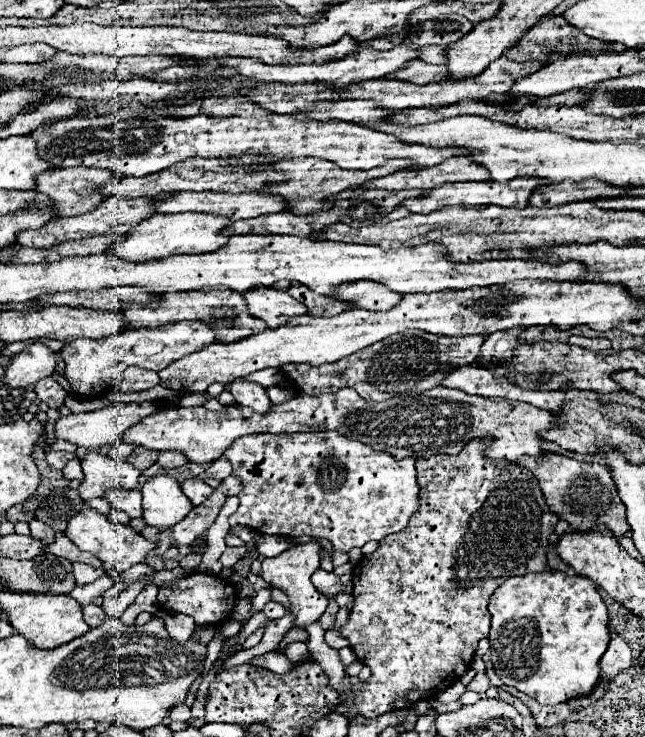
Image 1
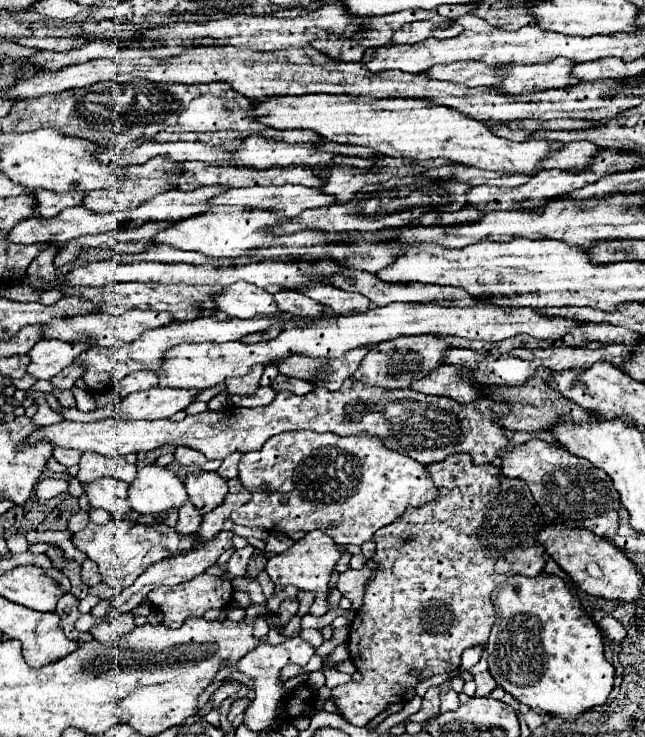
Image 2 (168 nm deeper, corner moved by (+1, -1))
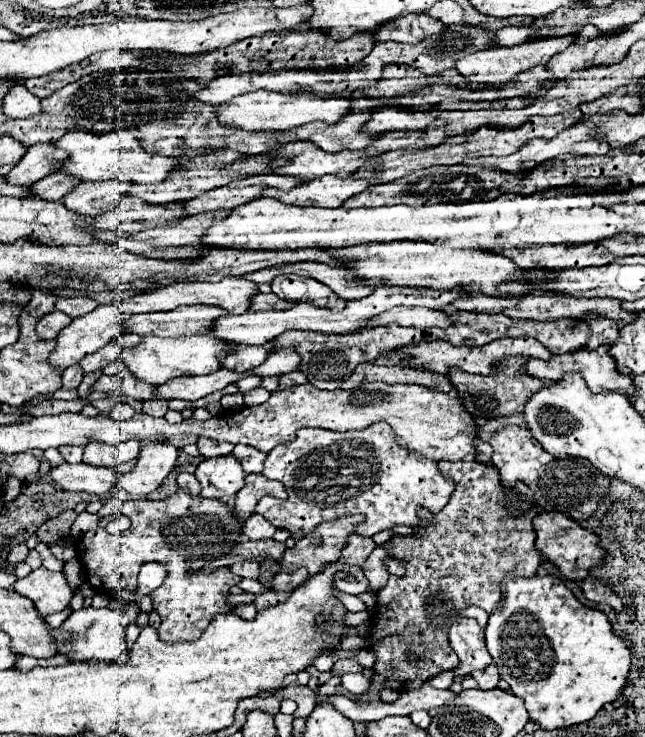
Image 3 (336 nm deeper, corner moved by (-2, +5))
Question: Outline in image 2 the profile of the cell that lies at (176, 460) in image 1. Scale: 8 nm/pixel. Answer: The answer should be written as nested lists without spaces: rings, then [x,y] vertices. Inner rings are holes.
[[[186,446],[176,448],[174,462],[178,462],[180,466],[198,466],[200,470],[216,470],[222,464],[222,460],[208,460],[200,452],[196,452],[192,448],[186,448]]]

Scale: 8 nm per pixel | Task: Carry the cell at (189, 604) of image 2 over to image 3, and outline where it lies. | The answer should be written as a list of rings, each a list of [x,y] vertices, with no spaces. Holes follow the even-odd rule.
[[[179,488],[175,494],[159,502],[123,502],[121,512],[125,512],[125,516],[129,516],[131,520],[131,526],[123,534],[113,536],[107,532],[107,524],[111,522],[109,516],[101,520],[97,530],[87,532],[77,542],[77,554],[79,560],[83,560],[83,566],[85,564],[88,582],[103,594],[106,594],[106,590],[133,592],[137,588],[139,568],[145,562],[161,562],[163,566],[167,566],[167,578],[157,590],[151,592],[153,610],[161,616],[159,638],[163,642],[189,642],[199,638],[199,634],[207,630],[215,614],[227,614],[231,610],[227,596],[229,588],[239,582],[239,576],[235,576],[229,568],[219,568],[215,574],[205,576],[197,576],[193,572],[201,570],[201,566],[205,566],[205,562],[209,562],[211,558],[221,558],[223,554],[229,554],[231,546],[243,542],[245,522],[231,514],[229,504],[221,500],[193,496],[187,488]]]

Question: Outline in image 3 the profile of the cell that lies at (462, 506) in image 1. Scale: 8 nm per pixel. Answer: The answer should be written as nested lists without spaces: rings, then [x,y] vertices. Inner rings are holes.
[[[459,460],[459,462],[439,462],[439,470],[441,470],[441,474],[445,474],[447,478],[451,478],[451,480],[455,482],[455,490],[453,490],[453,494],[451,494],[449,504],[447,504],[439,514],[431,514],[431,512],[427,512],[425,508],[419,510],[419,514],[421,514],[421,518],[427,522],[427,526],[425,526],[425,528],[417,528],[417,536],[395,536],[393,540],[389,540],[389,542],[383,544],[383,546],[387,548],[389,556],[393,556],[393,558],[397,558],[397,560],[403,562],[403,566],[405,566],[407,572],[405,572],[403,578],[391,574],[387,586],[377,594],[377,612],[375,612],[375,616],[371,618],[371,638],[369,638],[369,640],[371,640],[371,650],[373,650],[375,656],[377,656],[377,664],[373,666],[371,690],[365,692],[365,694],[361,694],[361,700],[379,700],[379,692],[381,692],[383,688],[393,688],[393,690],[399,690],[399,692],[415,690],[415,688],[421,688],[429,678],[437,676],[439,672],[457,668],[459,658],[455,658],[455,652],[451,650],[449,640],[447,640],[447,630],[449,630],[449,626],[459,618],[457,612],[459,612],[461,608],[465,608],[465,606],[479,606],[479,608],[487,610],[487,612],[493,612],[493,610],[497,608],[497,604],[499,604],[499,598],[501,598],[499,584],[501,584],[505,578],[511,578],[511,576],[513,576],[513,578],[515,578],[515,576],[533,578],[535,572],[537,572],[537,566],[539,566],[539,562],[541,562],[541,554],[539,554],[537,548],[535,548],[535,532],[533,532],[533,524],[531,524],[533,518],[539,514],[539,508],[537,508],[537,504],[535,504],[535,498],[533,498],[531,490],[529,490],[523,482],[517,482],[515,488],[505,488],[505,486],[501,484],[499,472],[497,472],[495,468],[485,466],[485,464],[481,464],[481,462],[475,462],[475,460],[473,460],[473,462],[463,462],[463,460]]]

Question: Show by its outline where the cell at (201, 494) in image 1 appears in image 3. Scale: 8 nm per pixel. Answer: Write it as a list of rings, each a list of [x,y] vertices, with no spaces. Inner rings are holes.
[[[233,454],[203,460],[197,466],[195,476],[203,488],[201,496],[217,500],[227,500],[235,496],[245,482],[245,472]]]

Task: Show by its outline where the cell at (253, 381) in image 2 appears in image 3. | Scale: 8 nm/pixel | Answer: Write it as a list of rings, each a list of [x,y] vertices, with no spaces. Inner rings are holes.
[[[227,342],[231,346],[231,354],[223,358],[223,366],[235,372],[249,372],[265,362],[267,348],[265,346],[239,346],[233,342]]]

